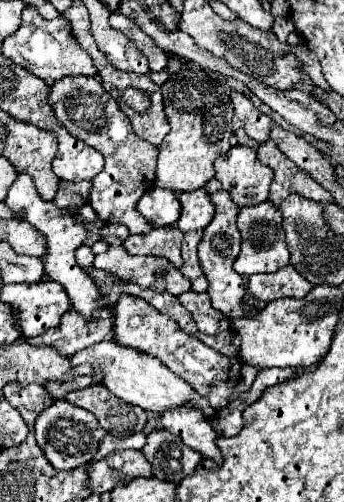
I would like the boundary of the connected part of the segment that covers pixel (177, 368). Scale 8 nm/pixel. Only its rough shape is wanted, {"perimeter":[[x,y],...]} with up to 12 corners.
{"perimeter":[[142,297],[114,305],[114,339],[160,359],[206,397],[230,403],[240,379],[226,357]]}

